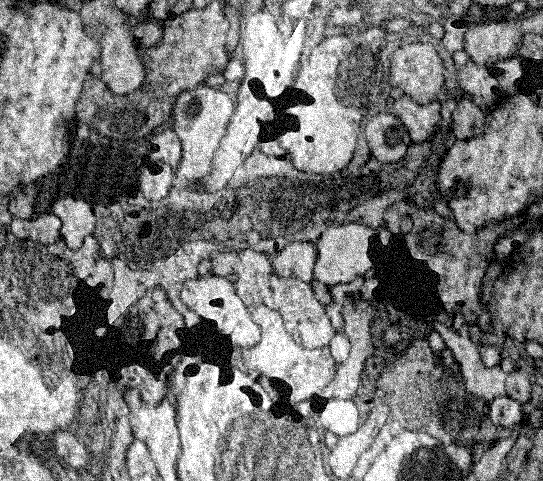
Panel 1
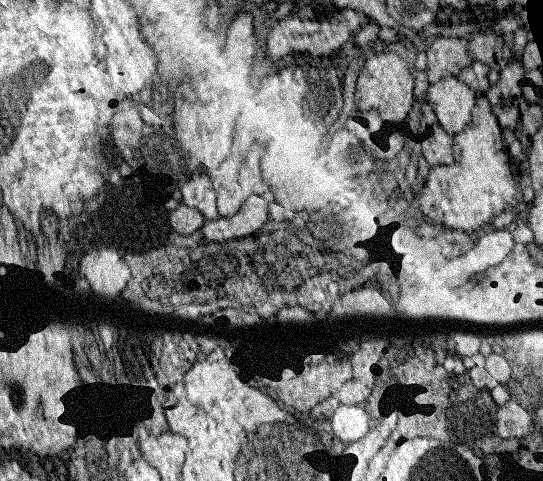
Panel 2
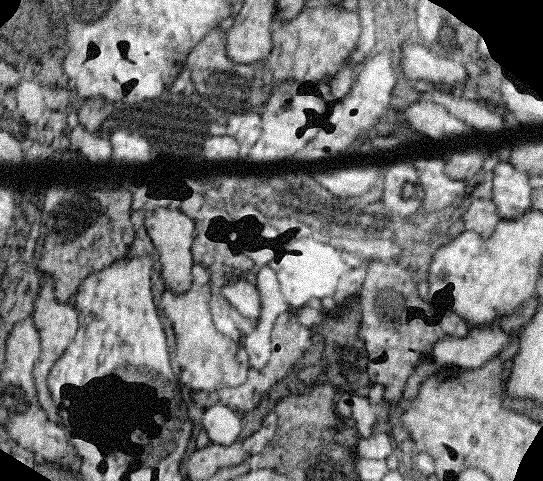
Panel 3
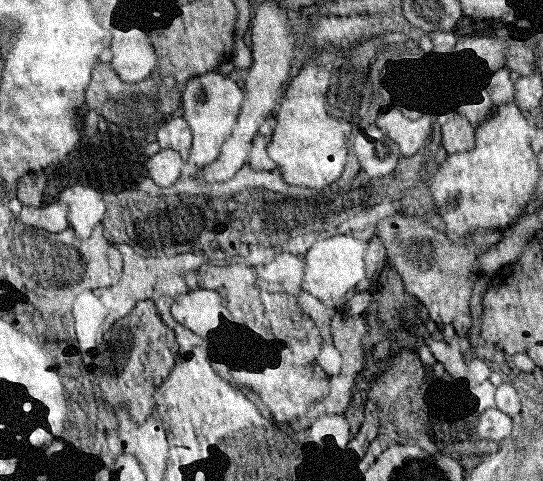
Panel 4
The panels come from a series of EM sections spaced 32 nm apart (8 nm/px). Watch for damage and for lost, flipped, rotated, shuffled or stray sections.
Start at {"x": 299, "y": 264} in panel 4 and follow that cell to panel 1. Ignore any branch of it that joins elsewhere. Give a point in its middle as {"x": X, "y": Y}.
{"x": 299, "y": 260}

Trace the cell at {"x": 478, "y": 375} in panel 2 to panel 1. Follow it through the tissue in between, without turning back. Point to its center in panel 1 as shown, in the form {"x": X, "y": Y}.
{"x": 491, "y": 357}

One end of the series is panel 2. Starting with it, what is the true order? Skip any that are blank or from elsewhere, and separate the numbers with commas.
2, 3, 4, 1

